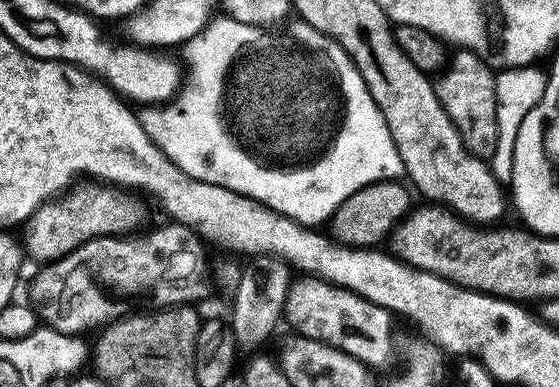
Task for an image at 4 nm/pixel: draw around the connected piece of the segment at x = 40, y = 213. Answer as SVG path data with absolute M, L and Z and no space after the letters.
M112 183L88 184L92 185L72 187L63 195L44 201L23 222L22 249L36 263L56 261L95 237L128 235L143 226L140 224L144 221L144 205L135 192Z

